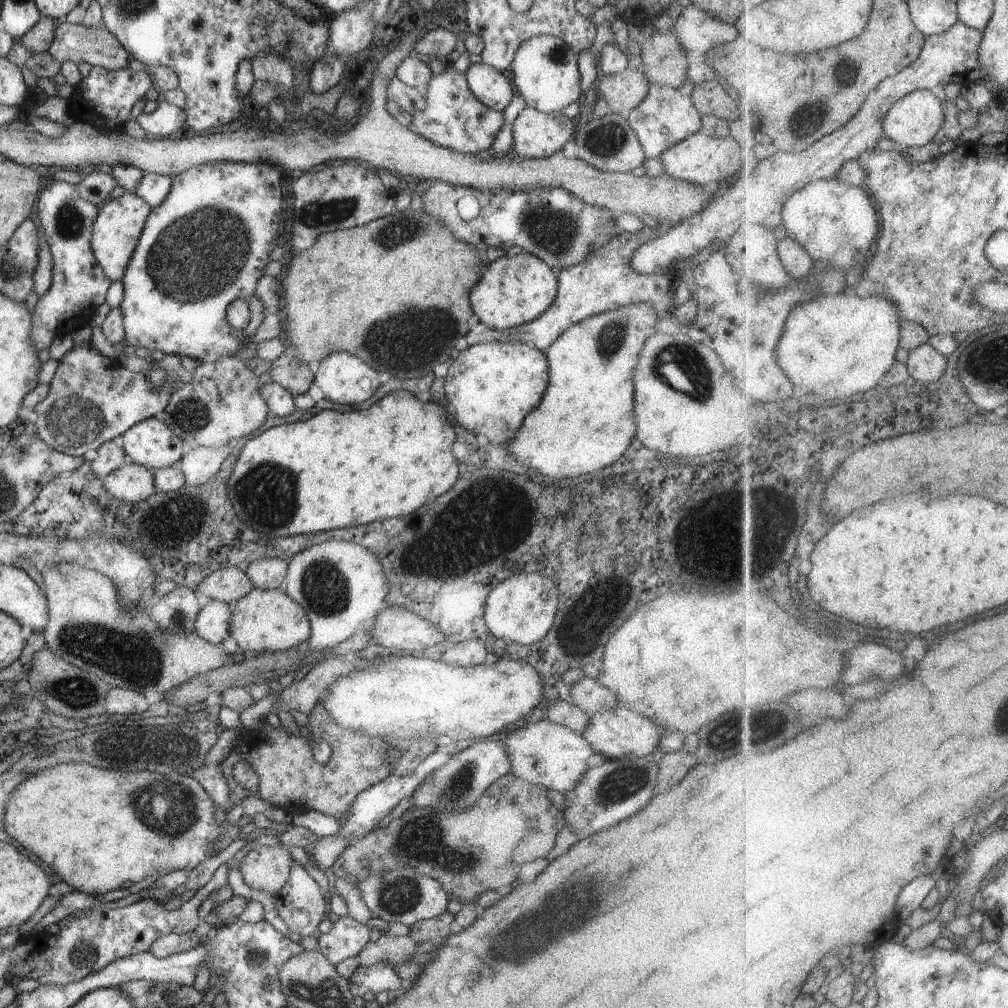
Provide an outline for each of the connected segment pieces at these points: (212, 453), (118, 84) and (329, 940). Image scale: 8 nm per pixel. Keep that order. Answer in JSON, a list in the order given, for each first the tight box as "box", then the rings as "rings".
[{"box":[178,440,238,486],"rings":[[[232,440],[230,444],[226,443],[217,449],[196,447],[186,450],[181,458],[182,464],[178,464],[185,476],[185,484],[200,486],[210,480],[220,470],[220,465],[227,456],[238,456],[236,442],[237,440]]]},{"box":[68,66,153,132],"rings":[[[129,66],[117,71],[109,71],[102,67],[93,67],[90,75],[83,78],[74,87],[73,96],[68,100],[71,115],[76,121],[84,121],[106,132],[123,130],[132,106],[153,86],[150,72],[135,71]]]},{"box":[317,916,370,967],"rings":[[[349,916],[339,917],[333,922],[330,932],[321,934],[317,939],[319,951],[336,967],[339,962],[350,956],[357,956],[359,950],[370,942],[368,925],[361,924]]]}]

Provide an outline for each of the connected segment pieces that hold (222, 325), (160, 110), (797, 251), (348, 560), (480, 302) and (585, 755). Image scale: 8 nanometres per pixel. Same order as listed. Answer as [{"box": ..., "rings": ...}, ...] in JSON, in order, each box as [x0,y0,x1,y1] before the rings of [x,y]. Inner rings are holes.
[{"box":[119,161,282,363],"rings":[[[220,161],[194,168],[189,168],[179,175],[173,176],[172,186],[168,196],[162,201],[162,204],[152,207],[150,214],[147,216],[144,228],[139,236],[136,248],[128,261],[121,278],[124,286],[124,298],[119,307],[123,312],[123,321],[125,328],[125,345],[132,345],[136,348],[144,346],[148,350],[155,352],[160,350],[164,354],[176,354],[176,356],[190,356],[200,360],[202,363],[213,363],[235,357],[235,354],[244,344],[249,346],[250,336],[253,335],[264,320],[264,305],[260,297],[256,294],[256,283],[264,275],[264,268],[270,262],[270,252],[274,250],[272,242],[278,237],[280,222],[282,222],[282,191],[280,191],[280,179],[282,178],[282,169],[271,165],[270,163],[247,163]],[[237,298],[248,302],[251,317],[246,329],[235,329],[226,320],[226,308]]]},{"box":[137,101,185,138],"rings":[[[168,101],[159,102],[151,113],[142,112],[137,118],[140,126],[150,138],[169,137],[184,126],[185,120],[184,109]]]},{"box":[779,233,815,279],"rings":[[[783,233],[779,251],[786,268],[796,279],[807,279],[815,267],[814,257],[810,251],[795,238]]]},{"box":[286,540,388,651],"rings":[[[328,540],[293,556],[287,563],[286,594],[306,611],[311,633],[308,651],[326,651],[372,621],[388,594],[382,564],[368,548],[354,541]]]},{"box":[469,252,558,329],"rings":[[[522,252],[512,257],[500,257],[486,266],[483,276],[472,287],[469,294],[472,314],[476,314],[480,323],[493,329],[509,329],[526,324],[537,319],[555,299],[558,288],[558,279],[552,273],[549,264],[537,256]]]},{"box":[502,717,596,794],"rings":[[[541,717],[530,719],[526,725],[508,734],[502,742],[507,750],[510,773],[516,778],[543,786],[547,790],[558,790],[562,794],[578,784],[580,777],[590,769],[586,763],[588,758],[596,753],[581,733]]]}]

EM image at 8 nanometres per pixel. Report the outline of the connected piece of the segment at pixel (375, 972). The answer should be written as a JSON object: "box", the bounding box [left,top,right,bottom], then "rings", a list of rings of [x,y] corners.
{"box":[348,963,407,997],"rings":[[[378,963],[371,967],[359,966],[348,979],[353,997],[374,997],[387,990],[399,990],[400,995],[407,990],[400,985],[397,972],[390,965]]]}

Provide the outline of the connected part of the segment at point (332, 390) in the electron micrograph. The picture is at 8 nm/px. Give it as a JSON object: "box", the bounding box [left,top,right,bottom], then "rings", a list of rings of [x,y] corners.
{"box":[313,352,380,406],"rings":[[[335,352],[323,358],[313,383],[322,390],[324,398],[346,406],[362,404],[380,386],[378,371],[347,352]]]}

